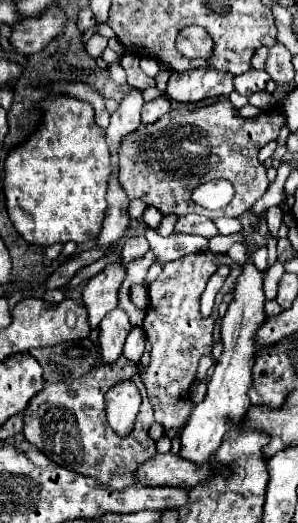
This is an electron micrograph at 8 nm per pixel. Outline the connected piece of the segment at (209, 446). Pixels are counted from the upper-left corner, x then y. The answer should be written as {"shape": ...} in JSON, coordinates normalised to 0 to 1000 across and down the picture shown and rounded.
{"shape":[[[832,495],[832,503],[812,511],[812,526],[792,537],[785,576],[765,583],[765,595],[738,614],[752,671],[745,671],[738,690],[718,702],[691,763],[678,771],[651,774],[644,793],[604,836],[604,874],[644,881],[651,889],[691,885],[705,878],[705,870],[738,855],[738,847],[765,824],[758,793],[772,793],[792,809],[805,809],[839,778],[832,744],[846,740],[846,698],[852,698],[852,675],[859,675],[852,641],[893,610],[886,576],[893,576],[893,568],[886,568],[886,553],[879,553],[879,522],[852,511],[846,495]]]}

